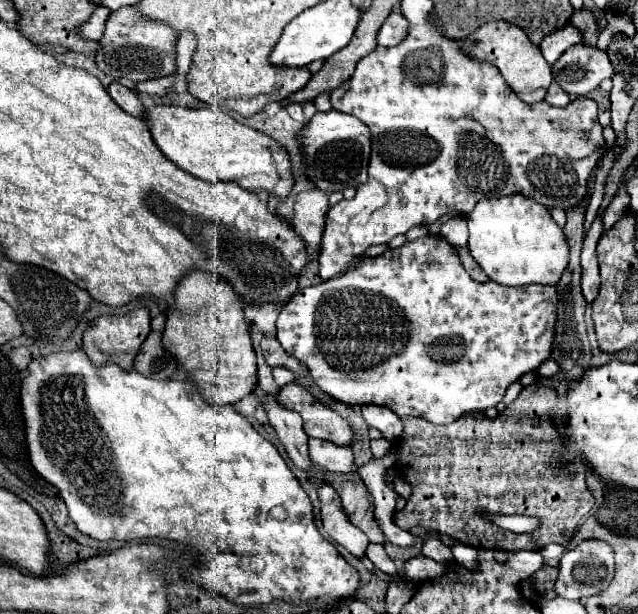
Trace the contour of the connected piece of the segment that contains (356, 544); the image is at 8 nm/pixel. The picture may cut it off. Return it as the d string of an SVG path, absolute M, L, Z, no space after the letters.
M323 485L323 487L319 487L317 493L321 499L323 527L329 535L329 539L343 545L355 557L361 557L365 553L369 539L365 539L365 535L361 535L361 531L357 531L357 527L353 527L349 523L349 519L345 519L345 511L341 507L341 499L339 499L337 491L331 485Z

